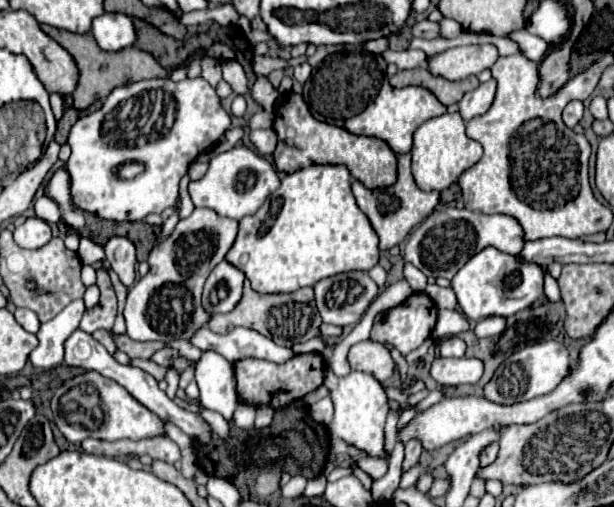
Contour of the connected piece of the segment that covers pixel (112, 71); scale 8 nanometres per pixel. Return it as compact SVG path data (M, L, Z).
M46 24L42 26L42 30L50 38L54 38L62 48L66 48L78 64L80 80L78 80L76 92L72 94L76 110L86 110L96 100L104 100L118 86L132 84L132 82L146 80L146 78L168 78L170 76L168 70L164 70L148 52L138 50L136 46L124 48L124 52L104 52L100 50L100 46L96 44L96 38L90 32L84 36L72 36L72 32L60 32L58 28L48 28Z

